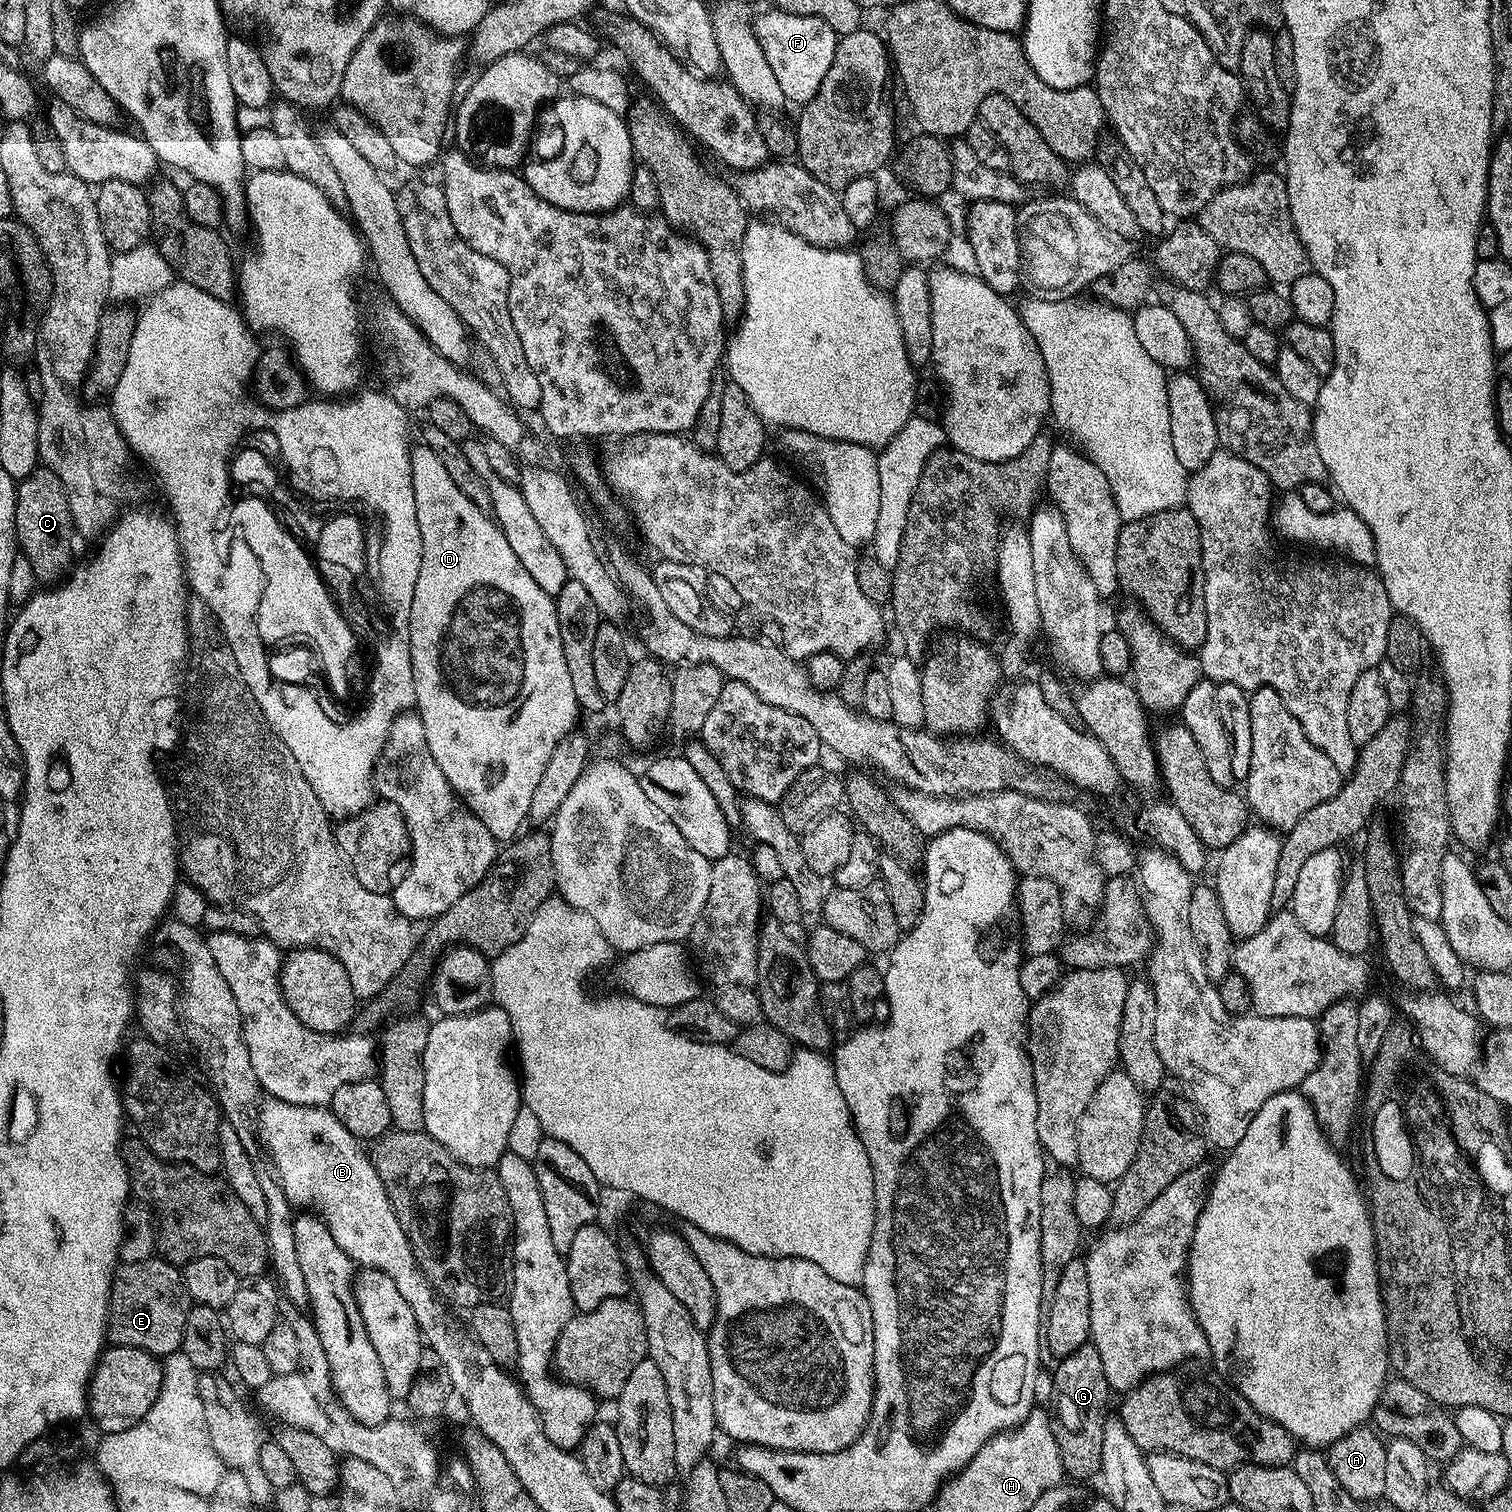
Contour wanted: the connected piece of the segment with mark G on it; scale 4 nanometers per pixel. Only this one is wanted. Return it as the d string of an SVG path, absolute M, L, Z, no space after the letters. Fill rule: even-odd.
M1092 1343L1078 1346L1074 1354L1063 1357L1059 1361L1056 1373L1052 1376L1052 1388L1056 1391L1056 1412L1051 1413L1052 1433L1058 1442L1058 1454L1062 1458L1062 1466L1069 1477L1076 1480L1084 1480L1087 1476L1095 1477L1100 1470L1102 1462L1102 1430L1104 1421L1109 1415L1108 1396L1110 1389L1106 1382L1106 1374L1102 1370L1102 1358Z

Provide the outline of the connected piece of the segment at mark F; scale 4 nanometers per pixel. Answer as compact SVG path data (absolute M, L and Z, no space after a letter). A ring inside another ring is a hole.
M770 8L762 15L759 13L753 19L753 28L763 52L771 58L771 66L785 99L789 103L796 103L796 106L808 104L821 88L826 71L833 62L838 39L836 32L822 18L786 14L777 8Z

